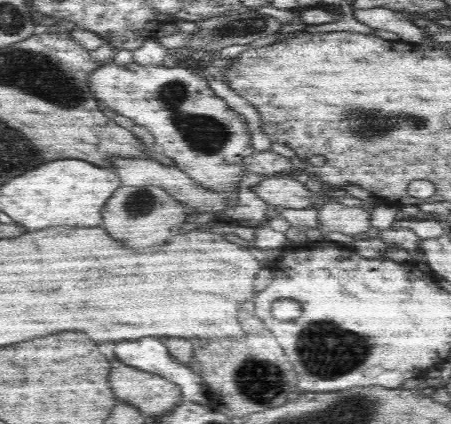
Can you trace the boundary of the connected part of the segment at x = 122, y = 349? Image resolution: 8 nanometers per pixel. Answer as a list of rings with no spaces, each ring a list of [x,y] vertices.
[[[142,337],[141,339],[131,341],[119,341],[119,343],[115,343],[113,353],[115,353],[115,359],[119,359],[119,361],[125,365],[160,375],[167,381],[177,384],[181,388],[180,399],[182,399],[182,401],[193,401],[197,404],[213,405],[207,394],[208,385],[204,382],[204,379],[189,366],[183,365],[174,357],[171,357],[168,347],[166,344],[161,343],[159,338]]]

